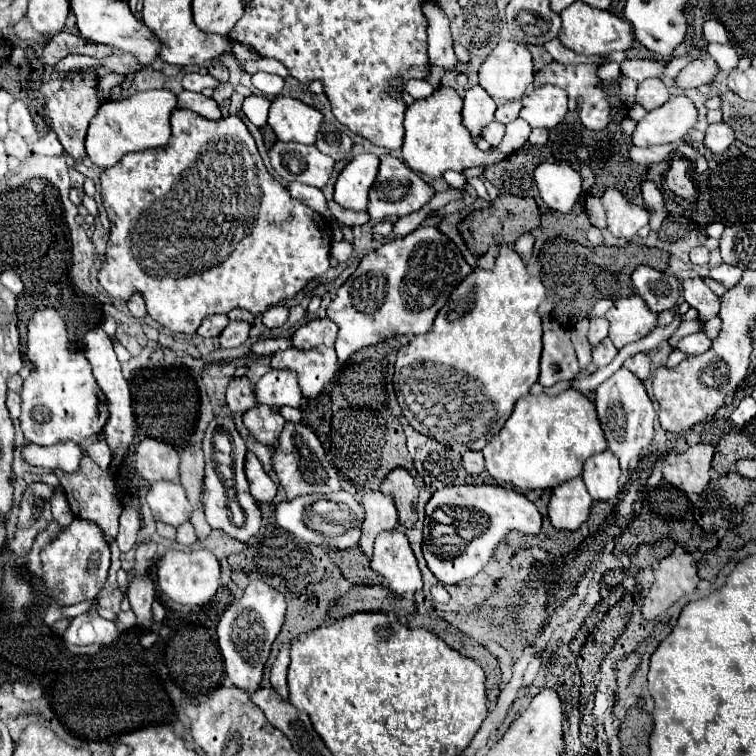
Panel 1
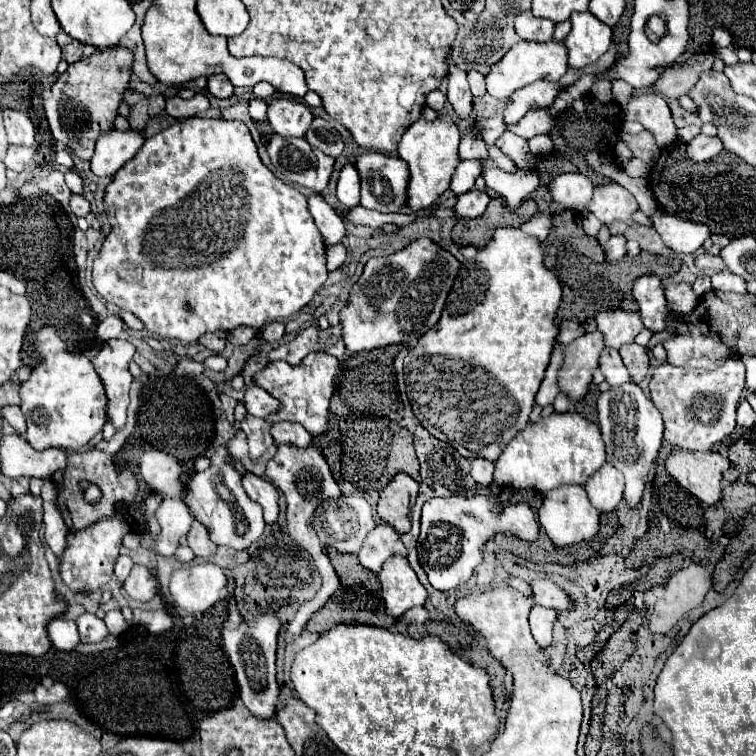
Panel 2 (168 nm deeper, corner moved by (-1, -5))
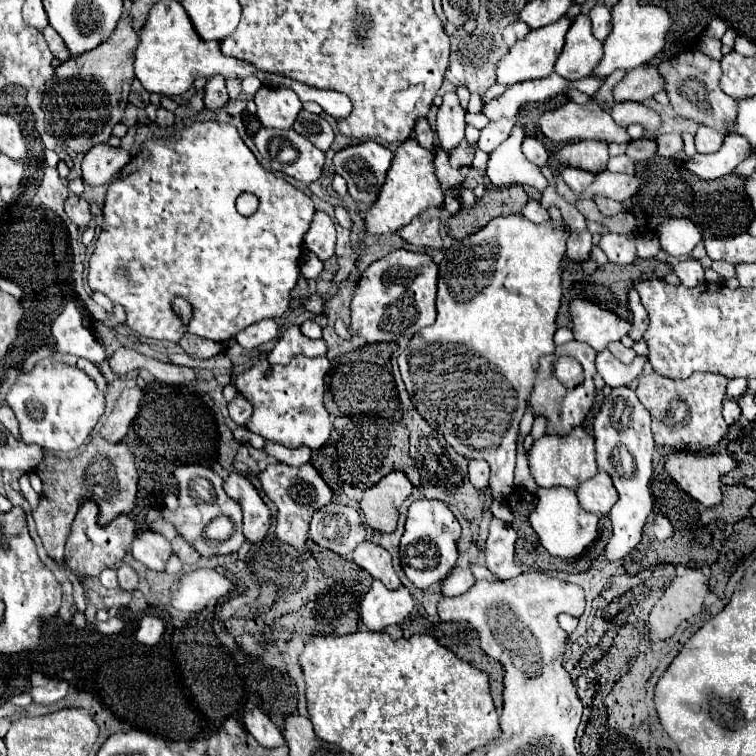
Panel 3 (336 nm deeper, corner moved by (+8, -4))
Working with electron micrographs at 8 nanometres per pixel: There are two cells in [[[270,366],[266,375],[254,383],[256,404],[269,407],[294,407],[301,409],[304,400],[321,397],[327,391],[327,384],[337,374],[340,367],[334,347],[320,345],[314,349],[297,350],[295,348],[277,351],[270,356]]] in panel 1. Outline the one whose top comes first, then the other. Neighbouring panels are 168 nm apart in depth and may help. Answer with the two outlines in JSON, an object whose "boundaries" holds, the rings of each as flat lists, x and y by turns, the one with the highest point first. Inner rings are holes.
{"boundaries":[[[325,345,308,350,280,350,270,357,269,368,294,371,297,374,303,400,321,397,340,367,335,348]],[[269,368,266,375,254,383,256,404,269,407,301,409,303,394,294,371]]]}

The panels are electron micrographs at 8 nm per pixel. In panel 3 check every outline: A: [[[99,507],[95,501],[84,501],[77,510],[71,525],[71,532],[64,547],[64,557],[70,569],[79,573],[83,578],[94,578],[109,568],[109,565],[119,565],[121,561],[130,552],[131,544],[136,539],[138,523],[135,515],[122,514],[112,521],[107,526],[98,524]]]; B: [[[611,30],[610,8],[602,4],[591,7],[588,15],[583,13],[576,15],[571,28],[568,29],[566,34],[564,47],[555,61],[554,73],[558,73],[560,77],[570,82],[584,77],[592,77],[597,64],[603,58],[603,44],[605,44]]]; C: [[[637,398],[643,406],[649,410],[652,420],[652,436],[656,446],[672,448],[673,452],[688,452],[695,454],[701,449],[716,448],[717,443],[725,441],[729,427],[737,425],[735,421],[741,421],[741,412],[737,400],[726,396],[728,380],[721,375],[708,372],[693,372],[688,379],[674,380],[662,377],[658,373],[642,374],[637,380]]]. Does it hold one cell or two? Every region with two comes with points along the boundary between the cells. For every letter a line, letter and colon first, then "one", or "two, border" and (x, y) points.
A: one
B: two, border (588, 15), (592, 34), (602, 44)
C: two, border (726, 396), (721, 401), (721, 414), (729, 426)

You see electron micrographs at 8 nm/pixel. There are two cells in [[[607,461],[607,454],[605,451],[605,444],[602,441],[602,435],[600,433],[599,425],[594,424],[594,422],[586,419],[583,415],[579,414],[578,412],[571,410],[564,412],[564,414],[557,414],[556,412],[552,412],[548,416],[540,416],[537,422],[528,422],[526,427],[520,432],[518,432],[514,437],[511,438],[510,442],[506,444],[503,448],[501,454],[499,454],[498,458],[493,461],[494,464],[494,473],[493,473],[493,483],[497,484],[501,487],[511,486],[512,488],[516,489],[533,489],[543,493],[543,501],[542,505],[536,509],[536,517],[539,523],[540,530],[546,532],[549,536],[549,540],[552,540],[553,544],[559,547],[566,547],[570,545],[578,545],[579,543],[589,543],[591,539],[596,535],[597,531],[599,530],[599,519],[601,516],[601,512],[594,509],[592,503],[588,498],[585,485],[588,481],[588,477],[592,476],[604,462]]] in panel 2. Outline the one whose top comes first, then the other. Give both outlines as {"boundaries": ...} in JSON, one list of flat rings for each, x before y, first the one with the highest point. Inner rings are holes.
{"boundaries":[[[574,410,564,414,553,411,548,416,540,416,537,422,529,421,524,429,511,438,493,461,493,483,501,487,533,489,545,494,563,485,586,485,588,477,606,461,599,425]],[[563,485,543,495,542,505,536,509,540,530,559,547,589,543,599,530,601,512,594,509,588,498,585,485]]]}

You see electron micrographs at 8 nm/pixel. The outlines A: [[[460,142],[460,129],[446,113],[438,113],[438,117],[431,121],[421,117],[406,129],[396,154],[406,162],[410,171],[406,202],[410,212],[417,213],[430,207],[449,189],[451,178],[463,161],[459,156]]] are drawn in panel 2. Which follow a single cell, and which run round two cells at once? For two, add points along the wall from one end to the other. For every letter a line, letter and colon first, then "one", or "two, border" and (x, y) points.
A: one

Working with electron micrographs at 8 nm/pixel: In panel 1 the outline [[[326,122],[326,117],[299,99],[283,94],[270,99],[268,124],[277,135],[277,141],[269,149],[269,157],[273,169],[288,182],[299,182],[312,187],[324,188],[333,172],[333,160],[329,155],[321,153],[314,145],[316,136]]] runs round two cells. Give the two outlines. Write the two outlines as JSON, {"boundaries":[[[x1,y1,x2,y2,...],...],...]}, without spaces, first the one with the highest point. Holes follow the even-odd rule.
{"boundaries":[[[283,94,270,99,268,124,281,142,313,145,326,117,299,99]],[[277,141,268,152,273,169,281,175,283,180,288,182,299,182,312,185,312,187,324,188,333,172,335,160,329,155,321,153,314,144,304,145,297,142]]]}

